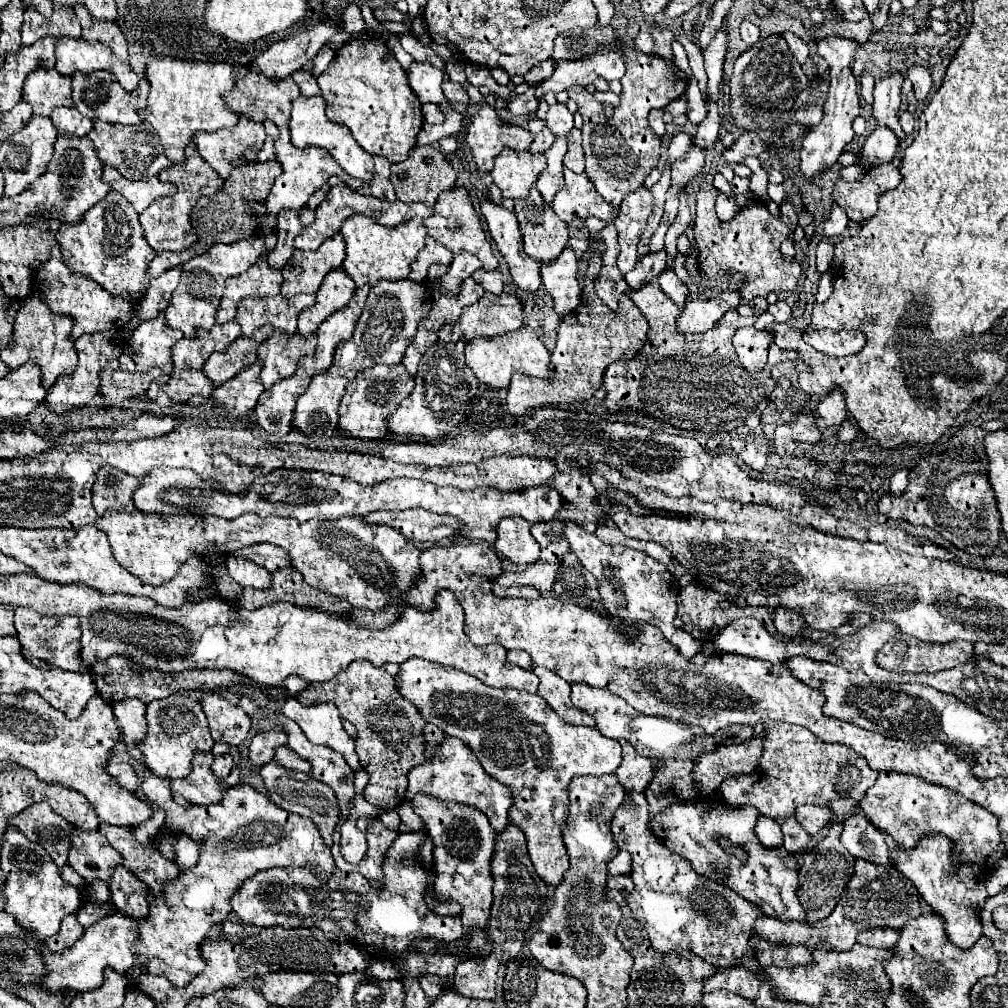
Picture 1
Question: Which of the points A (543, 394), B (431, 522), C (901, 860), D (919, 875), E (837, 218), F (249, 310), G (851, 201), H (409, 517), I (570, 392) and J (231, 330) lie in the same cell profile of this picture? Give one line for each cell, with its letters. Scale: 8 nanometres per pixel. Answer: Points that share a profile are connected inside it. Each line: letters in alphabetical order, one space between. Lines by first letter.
A I
B H
C D
E
F
G
J

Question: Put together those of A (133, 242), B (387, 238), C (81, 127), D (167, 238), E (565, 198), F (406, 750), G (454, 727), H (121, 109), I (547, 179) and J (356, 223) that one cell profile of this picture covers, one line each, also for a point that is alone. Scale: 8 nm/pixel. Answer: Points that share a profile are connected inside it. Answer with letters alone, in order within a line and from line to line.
A
B J
C
D
E
F
G
H
I

